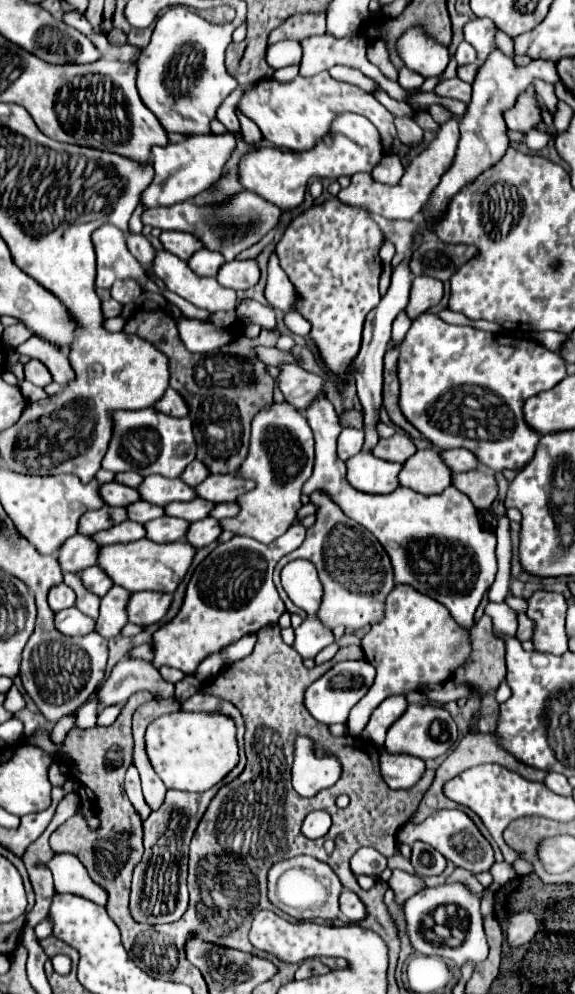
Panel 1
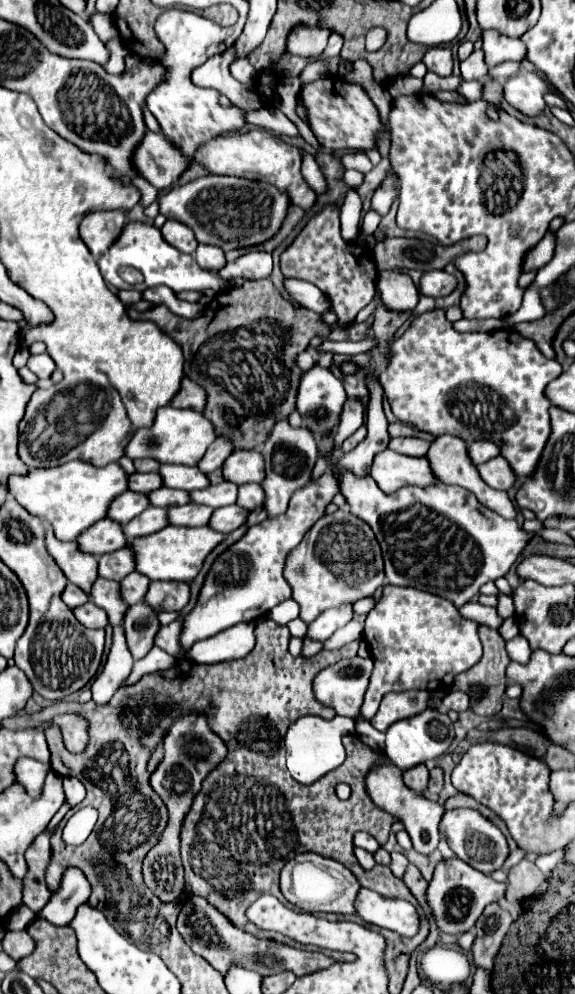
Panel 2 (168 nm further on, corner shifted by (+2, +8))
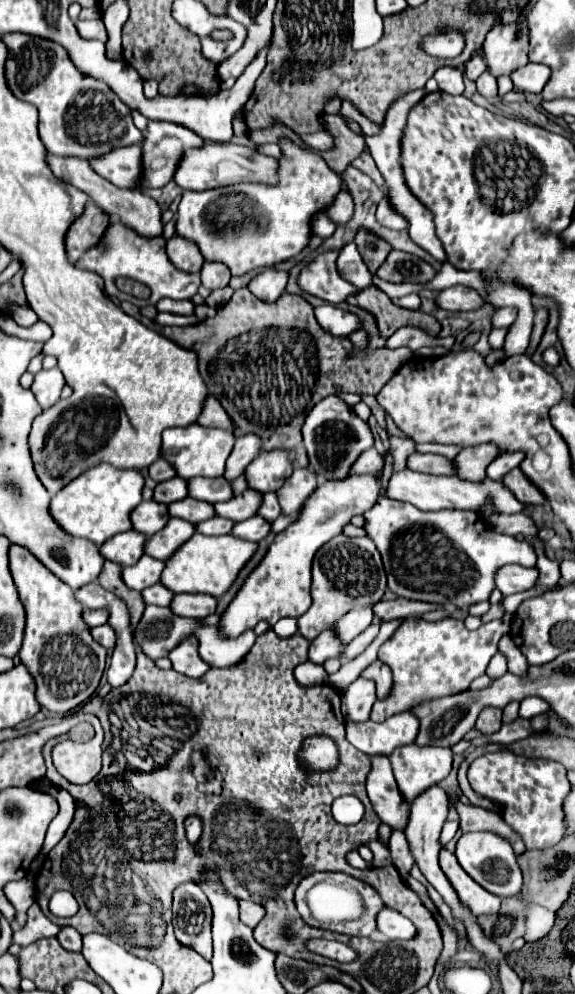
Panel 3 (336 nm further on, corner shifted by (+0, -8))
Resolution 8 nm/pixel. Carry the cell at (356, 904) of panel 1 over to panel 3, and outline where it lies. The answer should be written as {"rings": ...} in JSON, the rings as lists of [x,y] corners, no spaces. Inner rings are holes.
{"rings":[[[384,908],[378,914],[378,930],[388,938],[398,938],[398,940],[410,940],[414,938],[414,932],[416,932],[414,924],[392,908]]]}

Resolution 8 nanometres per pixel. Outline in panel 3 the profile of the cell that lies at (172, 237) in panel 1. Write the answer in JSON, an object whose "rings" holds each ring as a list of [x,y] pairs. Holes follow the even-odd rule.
{"rings":[[[172,236],[168,240],[168,256],[172,264],[184,272],[200,272],[204,258],[192,240],[182,236]]]}

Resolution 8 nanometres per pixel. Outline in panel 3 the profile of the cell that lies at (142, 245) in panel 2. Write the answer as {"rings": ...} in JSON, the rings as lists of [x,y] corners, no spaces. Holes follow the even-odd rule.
{"rings":[[[112,222],[104,236],[102,236],[102,252],[98,258],[90,260],[90,256],[84,256],[78,262],[78,268],[90,268],[92,272],[100,274],[104,278],[104,290],[108,296],[120,300],[120,290],[116,288],[114,280],[118,276],[126,276],[132,280],[138,280],[146,284],[152,290],[152,296],[148,300],[136,300],[136,304],[142,306],[156,306],[160,298],[174,298],[174,300],[190,300],[200,286],[200,274],[188,274],[174,268],[174,264],[166,256],[166,240],[164,238],[144,238],[138,236],[132,228],[126,228],[120,222]]]}

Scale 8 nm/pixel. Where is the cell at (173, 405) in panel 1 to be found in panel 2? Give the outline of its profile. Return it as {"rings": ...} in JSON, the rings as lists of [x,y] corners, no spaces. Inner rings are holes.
{"rings":[[[184,378],[178,394],[170,402],[172,408],[190,408],[196,412],[202,412],[204,408],[204,388],[200,388],[196,382]]]}

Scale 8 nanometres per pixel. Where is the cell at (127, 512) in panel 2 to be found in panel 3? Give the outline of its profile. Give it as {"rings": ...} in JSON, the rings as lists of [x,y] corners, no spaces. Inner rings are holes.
{"rings":[[[142,502],[132,512],[134,530],[146,534],[148,538],[154,536],[156,532],[160,532],[166,526],[168,520],[170,520],[168,506],[166,504],[160,504],[160,502]]]}

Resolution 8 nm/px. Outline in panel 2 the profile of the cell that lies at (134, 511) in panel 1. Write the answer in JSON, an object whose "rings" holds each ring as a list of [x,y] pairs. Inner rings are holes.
{"rings":[[[158,488],[156,492],[148,494],[148,500],[152,506],[158,508],[170,508],[170,506],[182,506],[188,504],[188,492],[180,492],[180,490],[172,490],[172,488]]]}

